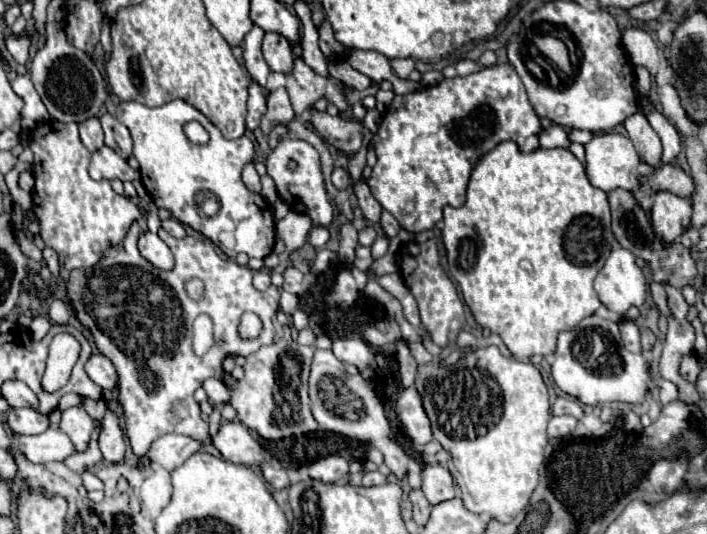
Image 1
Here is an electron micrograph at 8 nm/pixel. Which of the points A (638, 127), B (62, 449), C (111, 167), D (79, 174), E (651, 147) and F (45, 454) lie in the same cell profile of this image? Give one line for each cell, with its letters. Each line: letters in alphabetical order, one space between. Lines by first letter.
A E
B F
C
D

